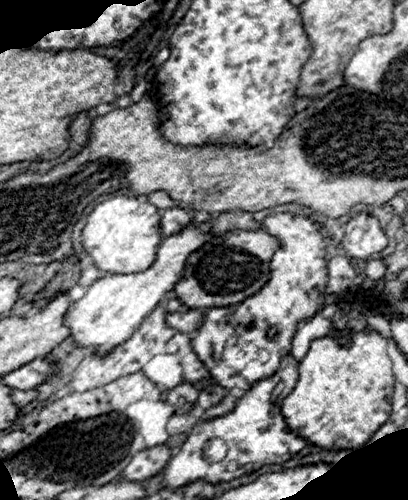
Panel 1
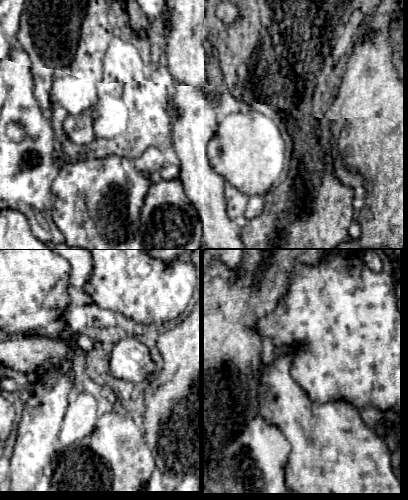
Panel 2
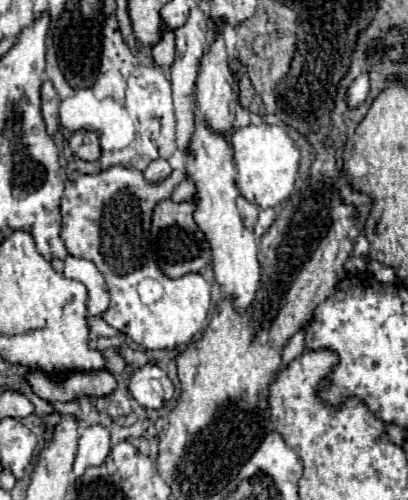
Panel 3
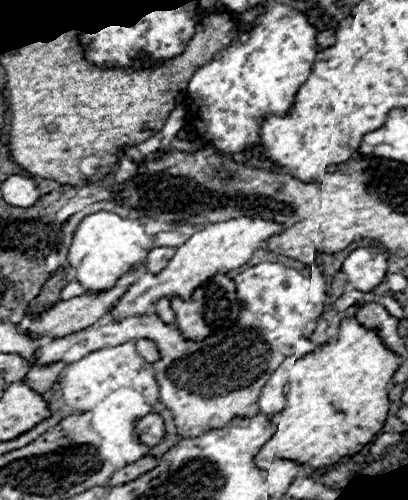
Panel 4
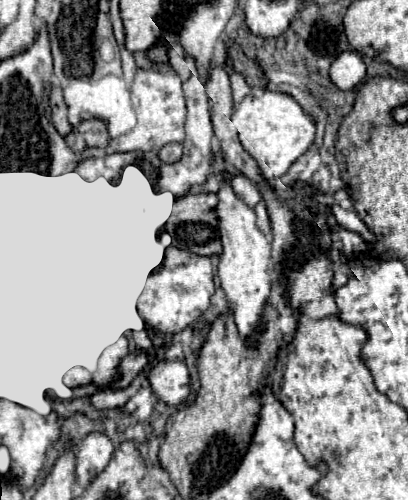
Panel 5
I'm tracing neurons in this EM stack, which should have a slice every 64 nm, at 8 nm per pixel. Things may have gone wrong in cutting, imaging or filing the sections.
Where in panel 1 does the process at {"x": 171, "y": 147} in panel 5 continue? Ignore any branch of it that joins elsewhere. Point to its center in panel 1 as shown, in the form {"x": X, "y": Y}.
{"x": 190, "y": 321}

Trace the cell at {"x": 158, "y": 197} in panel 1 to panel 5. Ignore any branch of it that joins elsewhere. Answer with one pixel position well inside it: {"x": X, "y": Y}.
{"x": 264, "y": 222}

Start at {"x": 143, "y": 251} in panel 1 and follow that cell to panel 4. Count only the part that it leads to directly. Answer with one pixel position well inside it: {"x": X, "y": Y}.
{"x": 106, "y": 246}

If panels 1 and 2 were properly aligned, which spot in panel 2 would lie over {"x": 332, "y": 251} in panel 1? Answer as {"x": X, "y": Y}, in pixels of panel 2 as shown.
{"x": 127, "y": 323}

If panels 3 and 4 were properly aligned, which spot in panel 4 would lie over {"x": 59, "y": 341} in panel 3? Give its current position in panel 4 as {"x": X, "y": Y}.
{"x": 350, "y": 376}

